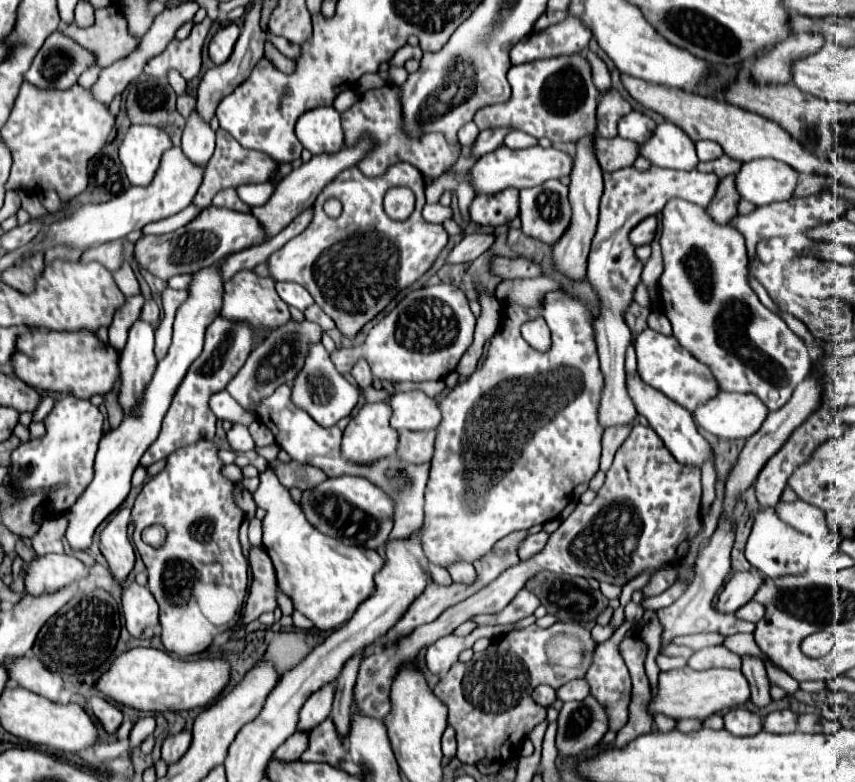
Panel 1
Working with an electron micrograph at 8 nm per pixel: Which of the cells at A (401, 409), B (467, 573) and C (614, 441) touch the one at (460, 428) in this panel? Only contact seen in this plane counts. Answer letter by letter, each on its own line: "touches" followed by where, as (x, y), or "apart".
A: touches (440, 413)
B: touches (459, 561)
C: touches (600, 449)

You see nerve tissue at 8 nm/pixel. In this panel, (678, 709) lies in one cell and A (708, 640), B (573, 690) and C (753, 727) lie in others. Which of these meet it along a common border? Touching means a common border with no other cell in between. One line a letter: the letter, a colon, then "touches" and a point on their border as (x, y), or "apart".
A: apart
B: apart
C: touches (733, 707)

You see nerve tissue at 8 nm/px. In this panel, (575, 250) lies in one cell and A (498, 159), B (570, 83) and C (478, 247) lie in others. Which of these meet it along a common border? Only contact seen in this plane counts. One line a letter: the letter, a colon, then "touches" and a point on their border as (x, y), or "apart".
A: touches (572, 167)
B: touches (585, 135)
C: apart

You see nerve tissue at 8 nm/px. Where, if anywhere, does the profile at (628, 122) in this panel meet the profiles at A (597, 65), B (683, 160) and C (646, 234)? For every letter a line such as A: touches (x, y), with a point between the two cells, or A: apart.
A: apart
B: touches (650, 136)
C: apart

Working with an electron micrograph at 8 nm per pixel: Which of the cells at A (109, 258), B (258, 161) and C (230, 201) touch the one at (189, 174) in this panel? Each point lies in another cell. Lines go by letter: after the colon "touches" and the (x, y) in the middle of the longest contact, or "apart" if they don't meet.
A: touches (103, 242)
B: touches (199, 185)
C: apart

